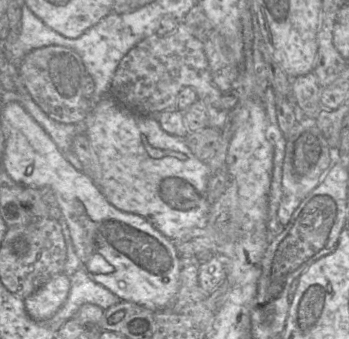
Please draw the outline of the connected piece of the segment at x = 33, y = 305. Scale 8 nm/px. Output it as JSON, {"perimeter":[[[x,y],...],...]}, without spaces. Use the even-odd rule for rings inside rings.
{"perimeter":[[[59,273],[24,299],[27,313],[35,320],[52,317],[66,301],[70,290],[70,277]]]}

